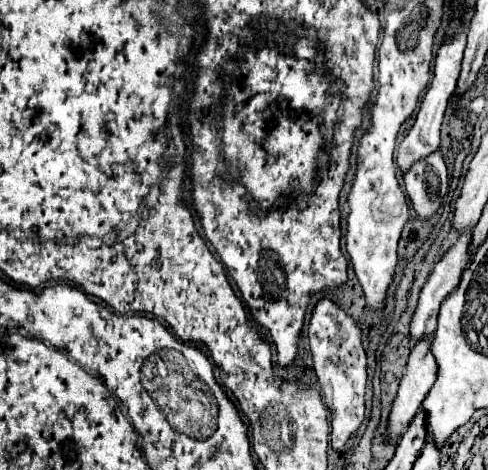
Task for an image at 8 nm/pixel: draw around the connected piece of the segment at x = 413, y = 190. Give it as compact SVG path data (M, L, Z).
M440 151L432 153L420 163L414 163L406 173L404 183L410 205L416 211L418 219L426 221L436 215L448 191L448 173Z

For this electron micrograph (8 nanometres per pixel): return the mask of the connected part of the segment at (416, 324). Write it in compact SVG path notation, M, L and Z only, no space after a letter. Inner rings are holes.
M466 229L462 231L456 241L452 243L452 247L444 253L444 257L434 265L434 271L430 273L426 285L422 287L422 293L420 293L420 301L418 301L418 309L412 317L412 325L410 325L410 335L412 339L424 339L428 337L430 333L436 331L436 317L438 317L438 309L442 305L442 301L458 287L460 283L460 277L462 277L462 271L468 267L468 263L472 261L472 255L470 255L470 243L472 243L472 229Z

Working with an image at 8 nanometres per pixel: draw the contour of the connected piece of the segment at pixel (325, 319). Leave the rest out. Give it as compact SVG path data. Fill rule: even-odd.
M320 299L312 311L308 341L312 351L312 369L316 373L322 399L330 409L330 447L340 451L364 421L366 353L362 349L360 329L356 321L346 315L346 311L342 311L330 299Z

